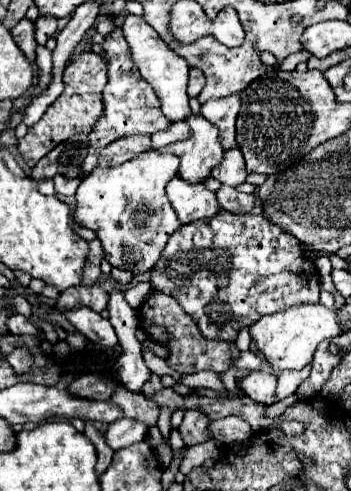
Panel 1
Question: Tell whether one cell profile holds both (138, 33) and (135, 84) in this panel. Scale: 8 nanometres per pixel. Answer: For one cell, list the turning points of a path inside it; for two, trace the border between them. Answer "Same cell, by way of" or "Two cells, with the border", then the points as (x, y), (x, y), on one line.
Two cells, with the border (122, 28), (124, 38), (128, 42), (137, 69), (140, 71), (142, 78), (148, 81), (151, 89), (155, 90), (163, 113)

